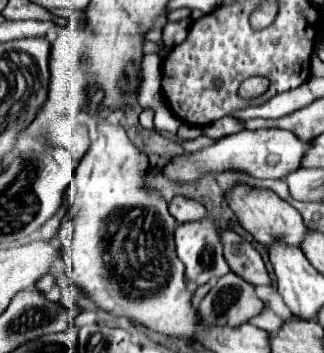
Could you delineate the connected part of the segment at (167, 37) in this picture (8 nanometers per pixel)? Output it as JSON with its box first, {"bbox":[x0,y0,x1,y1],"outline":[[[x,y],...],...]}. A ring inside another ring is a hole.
{"bbox":[162,19,192,47],"outline":[[[192,19],[168,22],[162,29],[163,44],[167,47],[174,47],[182,43],[188,36],[192,23]]]}

